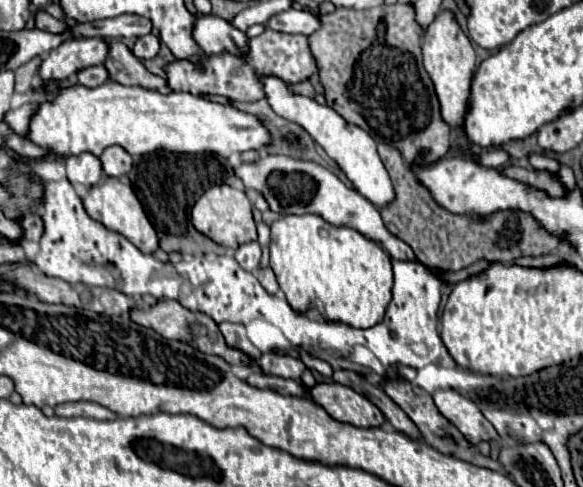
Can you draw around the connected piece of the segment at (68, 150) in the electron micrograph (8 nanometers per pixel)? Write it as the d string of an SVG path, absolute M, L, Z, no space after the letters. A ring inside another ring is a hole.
M105 83L95 89L75 85L59 91L53 101L41 103L29 125L29 141L47 147L57 157L79 155L83 151L99 157L107 147L119 145L133 158L163 149L189 155L211 153L222 160L251 149L261 151L271 145L271 133L259 117L205 97L183 91L163 95L143 87Z

